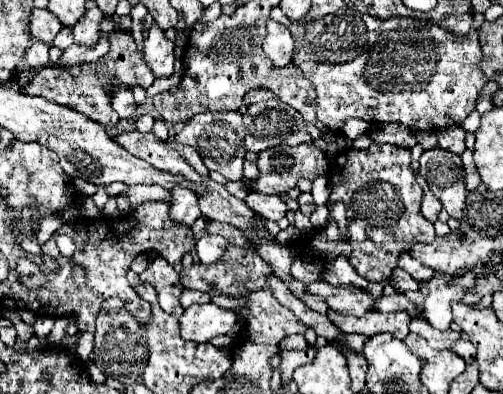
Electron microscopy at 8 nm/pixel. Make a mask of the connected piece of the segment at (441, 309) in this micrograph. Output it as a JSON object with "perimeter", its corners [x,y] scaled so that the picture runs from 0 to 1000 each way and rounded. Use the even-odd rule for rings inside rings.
{"perimeter":[[[915,688],[907,698],[867,693],[855,713],[835,718],[835,739],[847,754],[843,799],[859,830],[879,840],[895,830],[895,769],[907,754],[907,739],[915,739],[915,754],[922,754],[942,728],[950,698],[954,688]]]}

